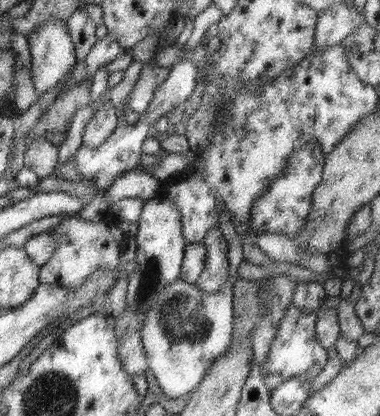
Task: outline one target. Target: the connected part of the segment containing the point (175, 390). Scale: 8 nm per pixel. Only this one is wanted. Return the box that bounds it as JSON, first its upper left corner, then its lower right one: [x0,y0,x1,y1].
[141,281,234,398]

